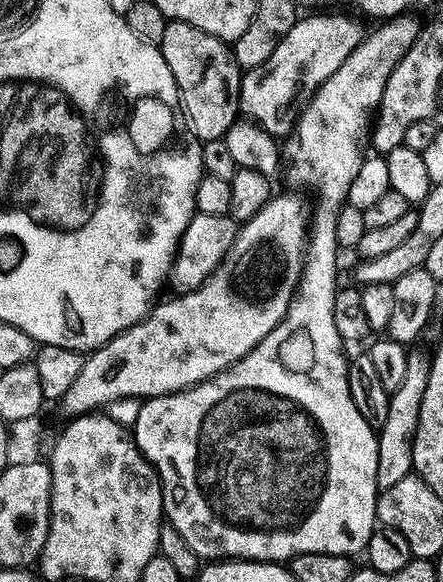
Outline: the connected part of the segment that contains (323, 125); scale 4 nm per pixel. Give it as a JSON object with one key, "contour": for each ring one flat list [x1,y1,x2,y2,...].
{"contour":[[387,21,382,24,383,31,379,31,375,35,375,39,371,37,364,38,363,42,359,44,357,49,353,49,353,53,349,53,349,57,345,57,343,62,343,69,335,74,333,79,328,79,326,84,319,88,319,94,313,96,307,103,306,109,303,110,303,117,299,121,297,128,297,134,295,139,295,159,299,163,303,163,303,175,311,183,317,183,321,185,321,193,319,195,319,208,316,209,315,215,313,211,313,226,311,229,311,238,309,241,309,248,307,258,303,267,303,276,299,279,299,287,295,291,295,297,291,300,289,309,285,313,285,317,278,323,273,330,270,331,261,341,253,348,248,355,238,359,231,367,227,367,223,371,218,371,212,379,206,379,204,383,197,383,193,387,188,387,186,391,182,393,172,393,170,395,156,395,148,398,146,401,141,402,140,412,137,413,136,423,133,426,133,438,135,444,139,446,139,452,147,458,147,462,155,468,155,471,159,475,159,483,163,486,163,514,166,522,172,523,175,526,175,531,181,538,187,542,187,547,191,551,196,551,199,555,204,555,202,558,207,561,218,561,221,559,249,559,252,561,262,561,264,563,274,563,276,561,290,561,295,555,303,553,323,553,333,555,343,555,348,557,355,557,355,554,366,552,367,543,371,540,372,533,377,529,377,516,375,514,375,501,377,498,377,445,379,444,379,436,376,428,369,425,369,421,365,421,365,417,361,417,361,412,357,410,357,405,353,405,353,397,349,393,349,381,347,380,347,364,349,362,348,356,343,356,343,350,345,350,345,344,341,336,337,333,337,325,333,322,333,301,335,300,335,293,337,290,337,282,335,283,335,251,337,252,337,244,335,241,335,222,337,221,338,213,344,207,347,194,349,193,349,185,353,181,353,177,357,177,357,169,361,162,361,154,359,150,362,149,363,143,368,142,369,139,369,115,367,119,367,111,374,112,377,104,381,101,383,96,383,87,389,81,391,76,392,66,399,62,401,58,401,49,406,48,409,43,409,35,407,39,407,27,403,21]]}

